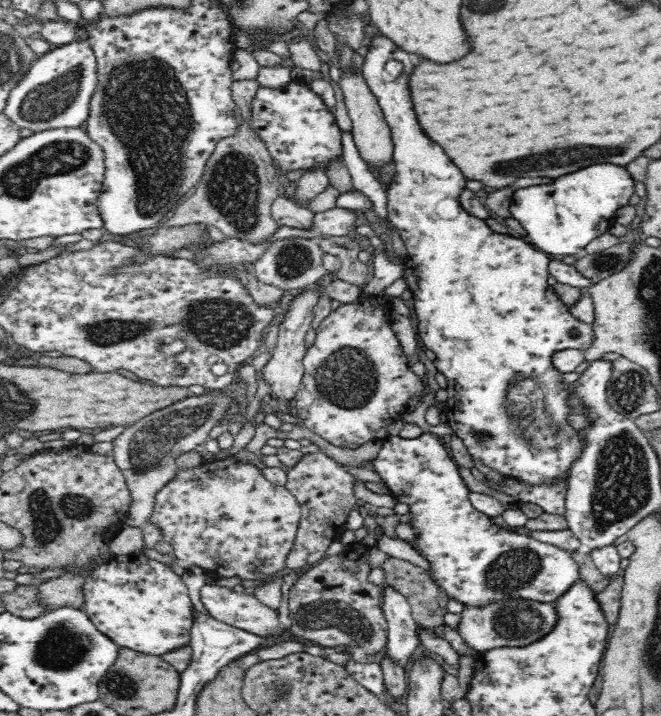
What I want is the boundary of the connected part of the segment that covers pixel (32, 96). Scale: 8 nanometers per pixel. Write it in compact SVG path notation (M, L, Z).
M85 40L72 41L64 46L50 50L44 56L38 56L38 62L34 62L28 70L28 74L17 82L10 91L6 110L4 113L12 118L12 121L22 128L32 128L35 132L64 127L84 127L90 110L89 104L97 82L97 64L95 56L87 46Z

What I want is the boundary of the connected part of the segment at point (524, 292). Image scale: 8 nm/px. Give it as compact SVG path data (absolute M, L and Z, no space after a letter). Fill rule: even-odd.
M378 31L378 34L372 36L370 40L368 51L365 54L363 62L360 64L360 69L366 79L367 85L374 93L379 105L382 106L382 112L386 114L386 120L388 120L388 124L392 128L392 138L394 138L392 141L396 144L393 154L396 175L392 178L392 184L390 184L390 189L387 192L387 219L394 224L406 247L405 269L402 277L408 284L407 288L413 294L414 314L416 314L416 318L418 319L420 338L424 342L423 348L432 350L436 354L434 364L437 370L442 372L447 378L447 387L445 389L448 392L448 396L446 402L444 402L446 407L446 410L443 410L445 412L444 417L448 419L447 424L452 429L452 434L462 440L472 458L482 459L486 465L500 471L504 475L510 475L510 477L522 479L526 483L532 484L551 483L562 475L567 478L570 463L578 457L580 448L582 447L580 447L580 436L577 434L577 430L569 427L565 419L570 414L570 408L565 403L566 398L568 398L568 390L566 389L568 384L561 382L560 376L562 372L558 372L551 366L550 357L554 352L559 350L578 349L584 351L590 347L592 339L595 338L593 327L572 319L572 315L568 313L568 306L558 301L558 297L553 293L549 283L546 283L549 277L547 268L550 262L546 253L538 251L525 238L521 238L513 233L499 234L498 232L493 232L484 221L470 217L461 208L459 198L462 190L464 190L464 186L466 186L466 180L464 180L462 172L448 160L448 156L442 152L442 148L436 146L434 142L430 142L428 138L424 138L424 134L418 128L418 122L414 118L412 106L410 106L410 96L408 96L408 90L406 90L406 82L408 82L408 74L410 74L410 70L412 70L414 64L416 64L416 58L410 58L400 46L396 46L390 38ZM390 60L398 60L398 62L404 64L404 70L398 76L392 76L384 68Z

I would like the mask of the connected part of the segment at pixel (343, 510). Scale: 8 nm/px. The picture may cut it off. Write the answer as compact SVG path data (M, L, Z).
M320 452L303 455L285 475L284 487L296 497L301 508L296 536L286 555L285 566L302 568L306 564L317 564L328 546L338 540L340 532L344 532L345 520L356 504L352 488L355 479L340 463Z

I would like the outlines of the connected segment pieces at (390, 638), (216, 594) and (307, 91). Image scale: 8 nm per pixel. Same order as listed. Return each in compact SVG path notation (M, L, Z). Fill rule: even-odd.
M383 585L381 609L387 620L387 651L404 668L419 651L418 636L411 606L406 597L390 585Z
M214 582L206 583L200 589L200 602L206 612L216 620L229 624L234 628L267 638L278 638L286 632L286 627L280 622L277 609L268 608L262 604L250 591L245 593L236 592L231 588L214 585Z
M288 81L283 87L268 87L258 85L249 110L249 129L255 137L264 143L268 149L274 166L282 172L303 172L308 174L312 171L326 172L332 162L342 158L342 131L336 123L332 109L326 105L326 101L320 93L312 90L308 83L300 81Z

